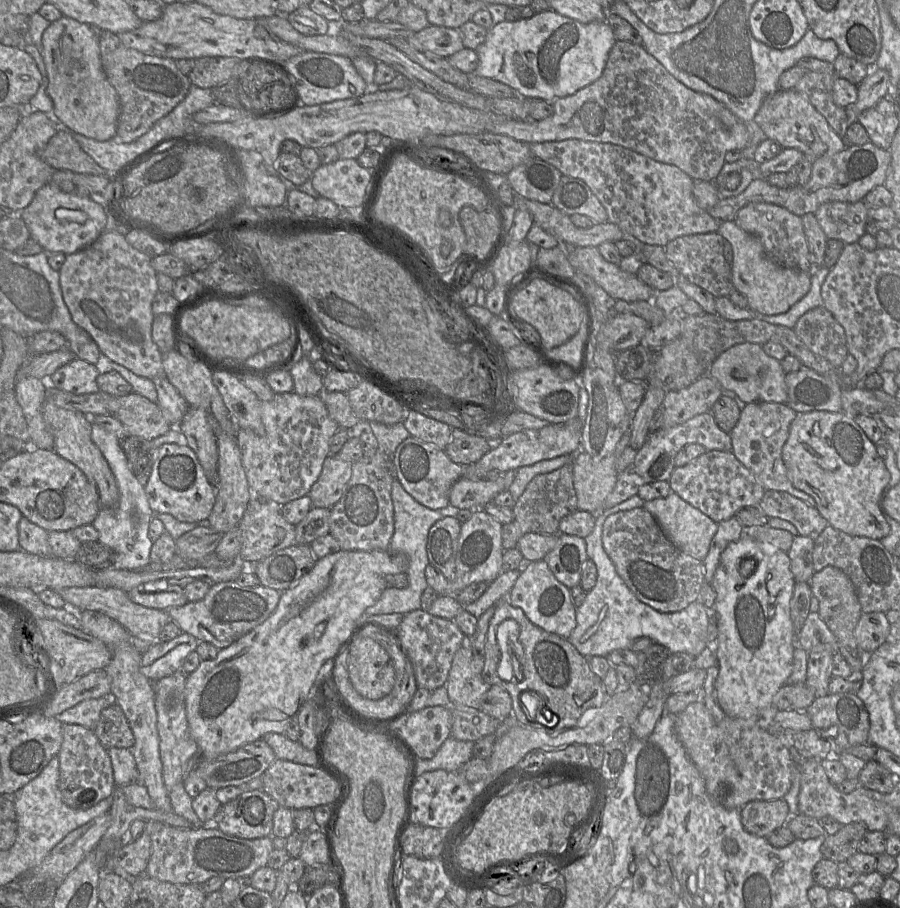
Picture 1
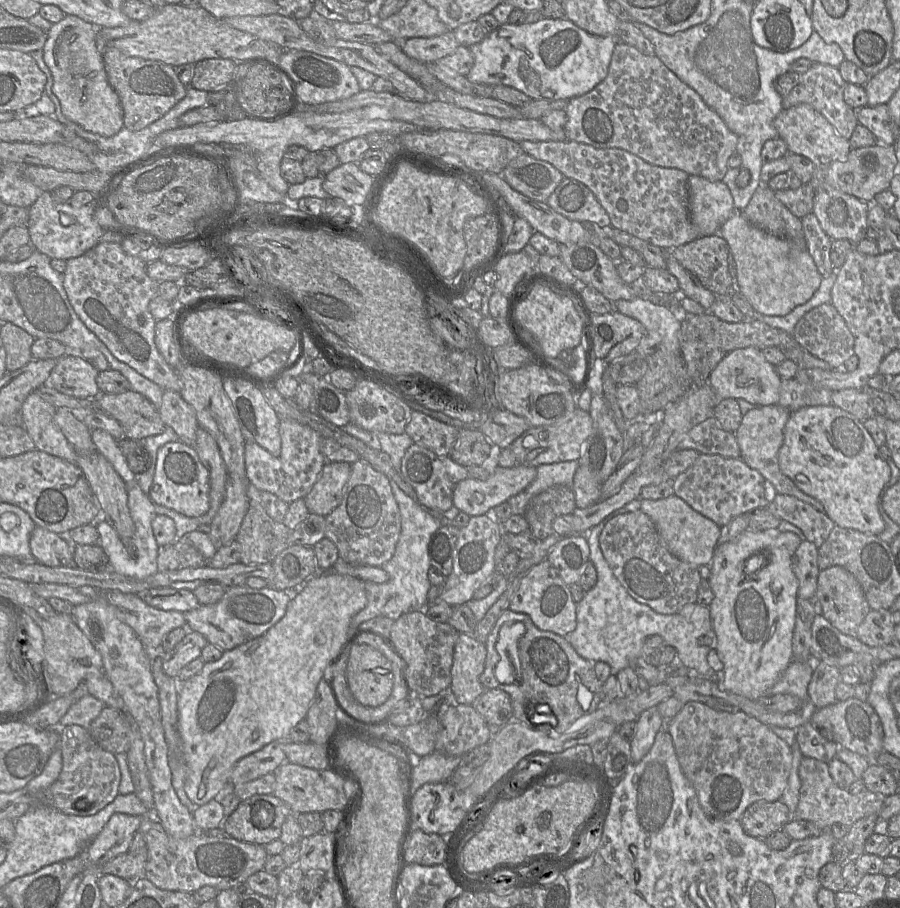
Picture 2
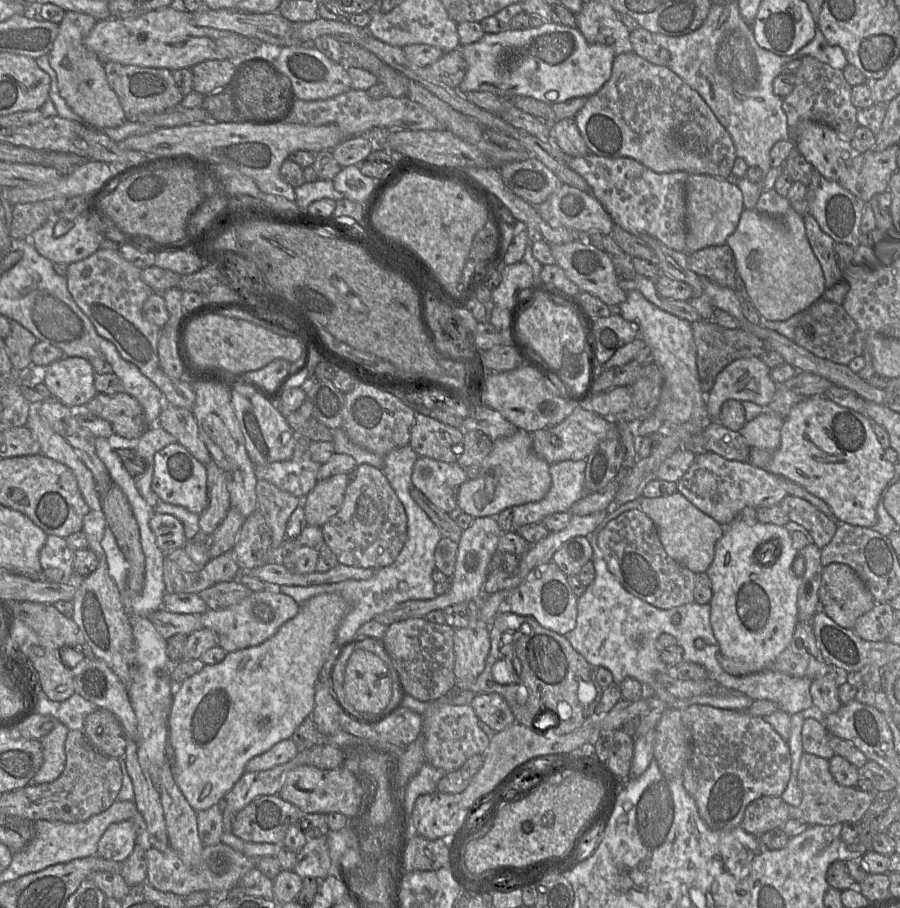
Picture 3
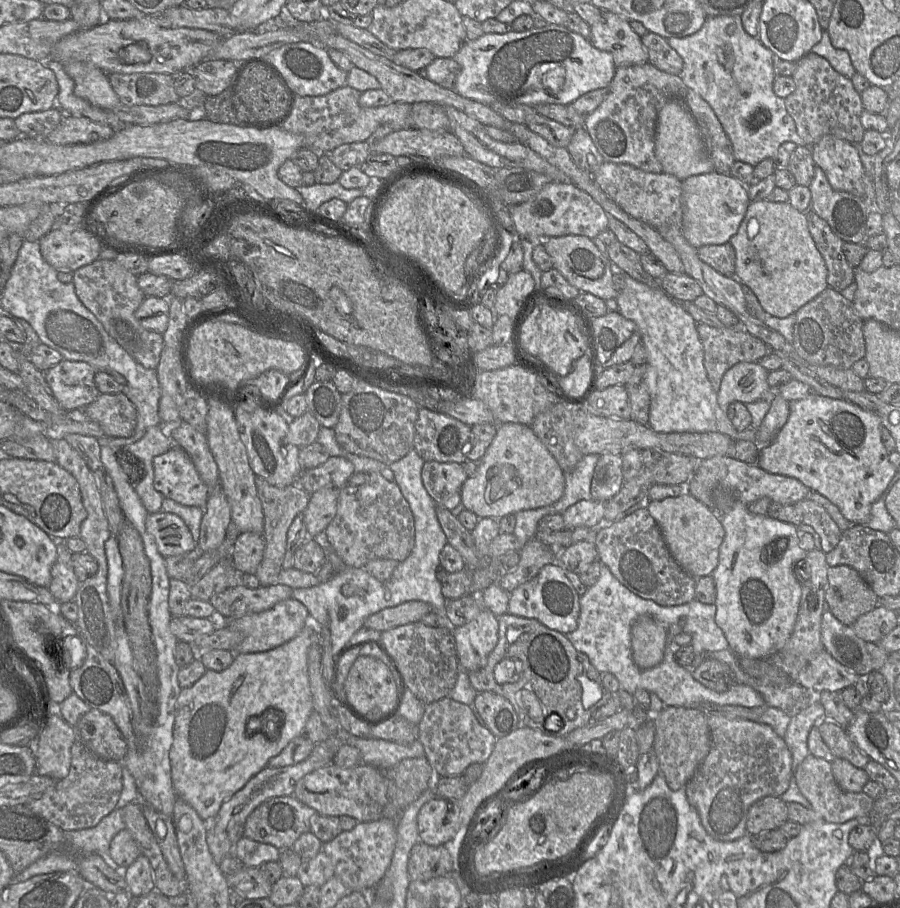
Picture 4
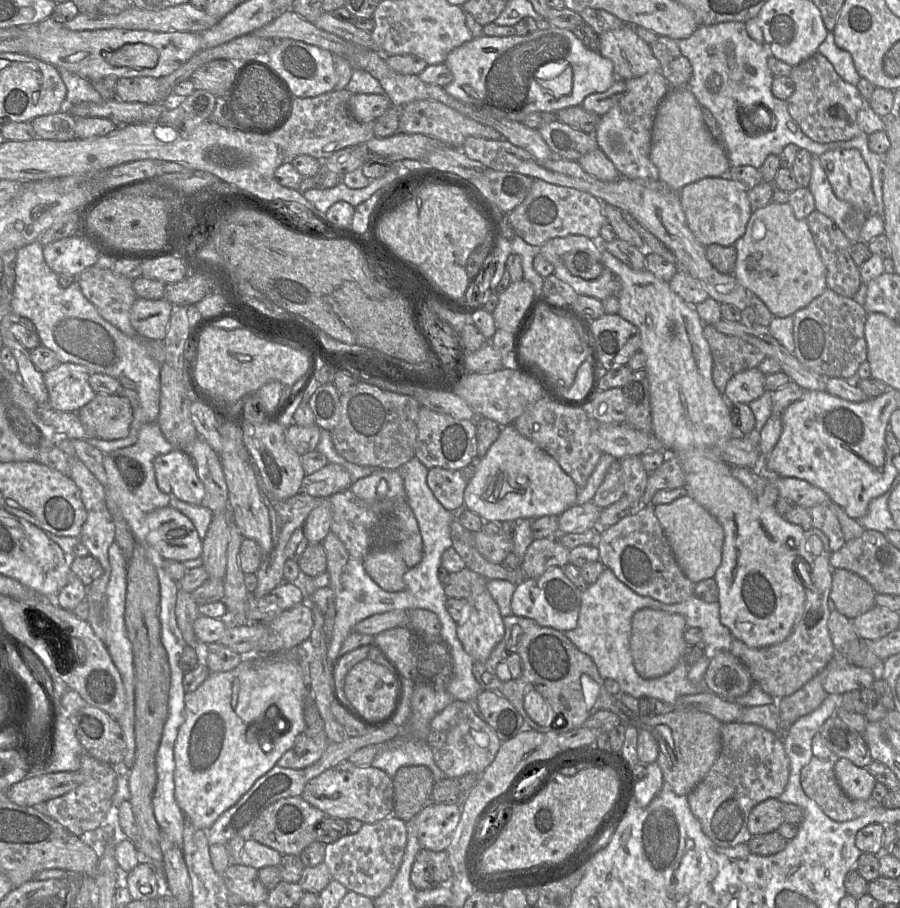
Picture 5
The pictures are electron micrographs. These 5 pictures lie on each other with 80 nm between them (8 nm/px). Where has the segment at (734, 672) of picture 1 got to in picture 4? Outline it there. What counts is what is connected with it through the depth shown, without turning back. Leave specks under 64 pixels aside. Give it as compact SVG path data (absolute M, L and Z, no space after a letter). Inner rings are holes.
M734 502L720 513L725 537L719 548L719 563L712 577L716 586L715 622L723 631L729 648L750 659L761 659L781 650L791 637L800 608L802 584L795 573L798 562L804 561L807 551L799 545L798 527L767 515L756 515L742 502Z

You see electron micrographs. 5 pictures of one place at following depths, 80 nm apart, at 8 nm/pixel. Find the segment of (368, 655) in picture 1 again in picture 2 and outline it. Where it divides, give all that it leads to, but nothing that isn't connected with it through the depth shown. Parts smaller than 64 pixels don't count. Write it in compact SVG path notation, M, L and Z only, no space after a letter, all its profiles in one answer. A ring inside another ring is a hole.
M355 644L351 647L346 676L352 695L364 706L382 705L393 689L390 661L367 644Z

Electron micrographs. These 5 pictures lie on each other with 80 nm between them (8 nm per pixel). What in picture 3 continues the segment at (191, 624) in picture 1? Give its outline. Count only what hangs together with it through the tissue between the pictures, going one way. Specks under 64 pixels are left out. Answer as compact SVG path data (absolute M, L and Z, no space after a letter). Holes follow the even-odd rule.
M266 587L252 592L235 605L223 610L208 609L199 615L203 628L213 630L218 636L218 646L227 653L257 646L272 637L288 620L300 610L299 604L290 596Z

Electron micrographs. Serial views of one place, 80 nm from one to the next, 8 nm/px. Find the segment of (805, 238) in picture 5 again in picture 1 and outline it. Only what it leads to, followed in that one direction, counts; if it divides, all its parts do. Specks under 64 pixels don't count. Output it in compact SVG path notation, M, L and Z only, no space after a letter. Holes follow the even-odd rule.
M734 220L721 222L718 233L732 245L733 284L736 290L746 296L751 310L765 315L785 313L810 290L809 273L776 264L766 255L760 239L741 229Z

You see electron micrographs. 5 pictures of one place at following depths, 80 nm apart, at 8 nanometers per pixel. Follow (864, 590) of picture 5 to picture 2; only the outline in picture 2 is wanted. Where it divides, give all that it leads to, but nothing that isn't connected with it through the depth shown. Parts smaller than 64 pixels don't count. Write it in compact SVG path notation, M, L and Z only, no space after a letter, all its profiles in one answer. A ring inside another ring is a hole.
M842 566L819 572L815 599L822 606L822 615L841 633L853 637L871 610L860 583Z

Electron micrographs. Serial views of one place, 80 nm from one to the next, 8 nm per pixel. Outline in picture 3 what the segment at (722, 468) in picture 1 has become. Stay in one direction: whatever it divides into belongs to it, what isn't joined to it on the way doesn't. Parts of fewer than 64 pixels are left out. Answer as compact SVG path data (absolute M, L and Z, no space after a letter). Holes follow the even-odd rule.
M705 452L696 455L693 464L688 471L676 482L677 490L687 498L694 506L706 515L716 520L723 527L731 524L746 507L760 508L779 505L788 496L786 481L782 476L770 473L764 469L753 466L749 461L740 462L728 460L716 453Z

